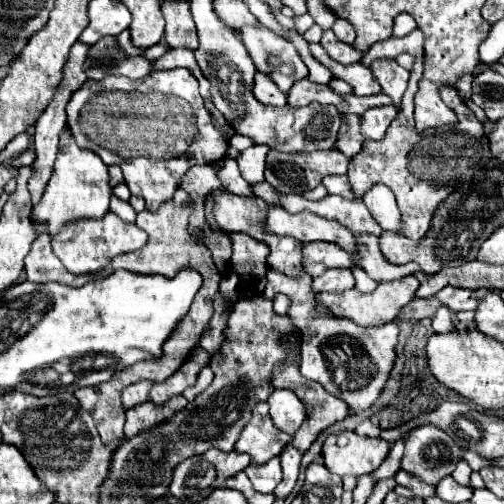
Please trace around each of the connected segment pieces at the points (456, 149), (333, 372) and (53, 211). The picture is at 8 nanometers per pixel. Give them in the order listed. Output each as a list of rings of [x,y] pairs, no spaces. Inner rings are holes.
[[[419,29],[411,31],[409,35],[397,39],[389,37],[385,41],[373,44],[365,53],[361,63],[368,67],[375,59],[393,58],[396,50],[403,50],[415,57],[413,69],[410,71],[409,89],[407,95],[403,97],[403,103],[399,107],[397,117],[387,129],[387,135],[381,141],[371,141],[365,139],[363,149],[349,161],[349,183],[353,187],[355,197],[363,197],[365,191],[371,189],[375,183],[387,185],[399,203],[401,211],[401,221],[403,221],[403,235],[409,239],[421,239],[425,237],[433,211],[437,205],[453,193],[457,187],[467,183],[475,171],[479,171],[489,159],[489,141],[483,131],[483,125],[475,119],[471,109],[465,105],[465,101],[460,97],[455,87],[441,87],[441,99],[453,109],[459,117],[459,123],[453,127],[439,127],[439,129],[429,129],[427,133],[417,133],[415,131],[415,121],[413,121],[413,97],[422,78],[424,71],[423,63],[423,33]]]
[[[269,269],[263,295],[273,299],[277,293],[283,293],[291,299],[287,315],[303,335],[301,375],[305,379],[321,383],[329,393],[341,397],[351,409],[365,411],[375,403],[389,379],[389,373],[397,359],[399,327],[397,323],[387,323],[381,327],[359,327],[353,321],[335,317],[329,309],[323,309],[323,305],[315,301],[317,293],[315,289],[311,289],[311,281],[313,277],[307,273],[303,273],[303,277],[285,277],[283,273],[275,273],[273,269]]]
[[[65,127],[65,131],[59,137],[59,153],[55,161],[53,175],[45,187],[43,199],[39,205],[35,205],[33,215],[37,223],[47,223],[49,233],[59,233],[65,223],[77,219],[77,217],[103,217],[109,211],[109,199],[111,199],[111,187],[109,187],[109,173],[107,165],[89,149],[81,149],[71,131]]]

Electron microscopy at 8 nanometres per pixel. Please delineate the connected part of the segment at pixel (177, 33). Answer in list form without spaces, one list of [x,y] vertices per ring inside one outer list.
[[[163,3],[161,5],[167,27],[165,27],[165,43],[171,49],[177,47],[187,47],[187,49],[197,49],[197,29],[195,21],[191,17],[189,5],[187,3]]]

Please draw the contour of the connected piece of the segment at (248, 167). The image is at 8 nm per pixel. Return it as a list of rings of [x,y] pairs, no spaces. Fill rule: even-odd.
[[[253,145],[253,147],[245,149],[245,151],[237,157],[239,171],[241,171],[243,179],[245,179],[249,185],[255,185],[255,183],[265,181],[263,171],[265,171],[267,153],[269,153],[269,147],[267,147],[267,145]]]

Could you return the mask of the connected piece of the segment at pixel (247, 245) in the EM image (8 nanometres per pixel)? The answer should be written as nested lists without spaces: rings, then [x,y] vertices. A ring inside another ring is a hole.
[[[231,233],[233,241],[233,257],[231,265],[233,271],[239,275],[241,281],[257,281],[263,279],[267,273],[267,255],[269,249],[263,241],[255,241],[253,237]]]

